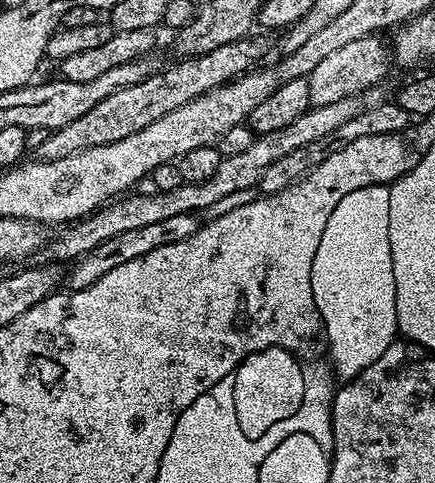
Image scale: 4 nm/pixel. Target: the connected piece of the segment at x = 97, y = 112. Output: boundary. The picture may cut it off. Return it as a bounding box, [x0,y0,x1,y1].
[34,36,263,161]

